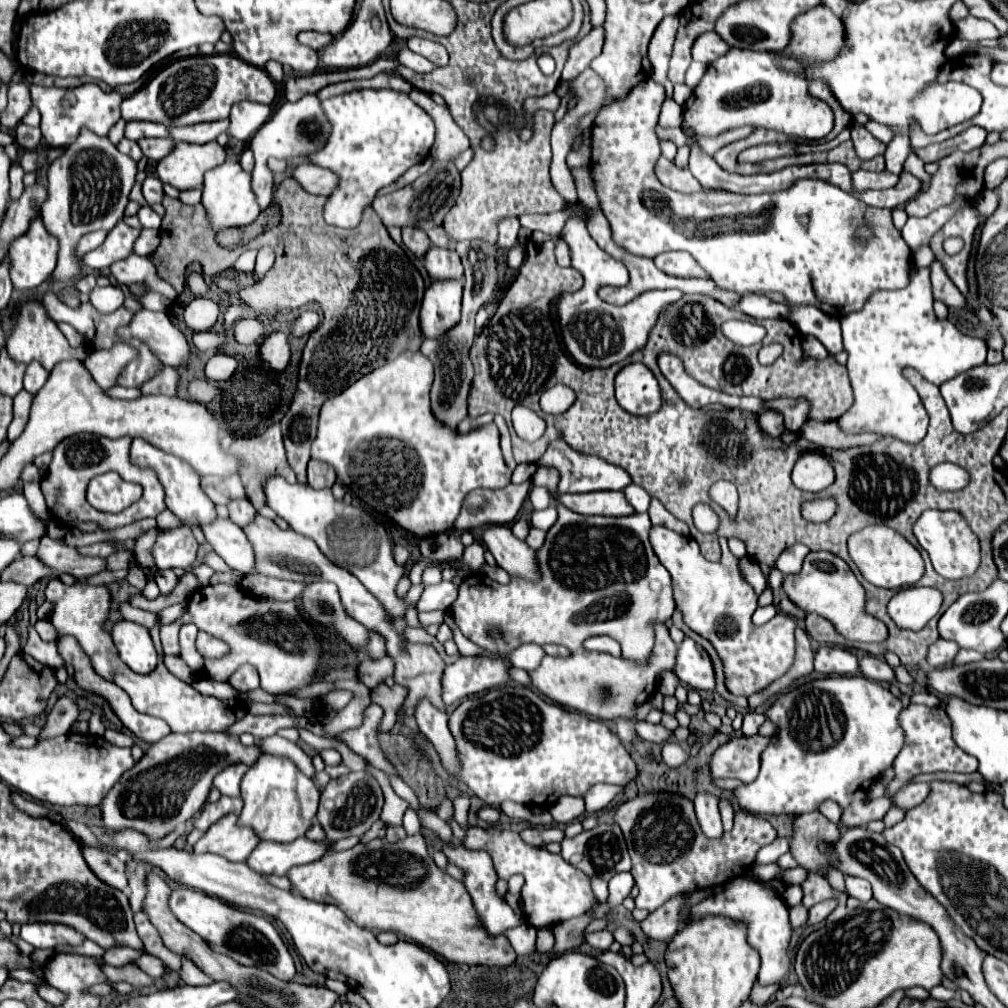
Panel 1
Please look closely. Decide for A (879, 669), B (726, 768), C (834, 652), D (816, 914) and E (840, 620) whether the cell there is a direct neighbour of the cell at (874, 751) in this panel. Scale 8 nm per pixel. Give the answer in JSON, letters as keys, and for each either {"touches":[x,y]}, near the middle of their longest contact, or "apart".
{"A":{"touches":[872,679]},"B":{"touches":[759,762]},"C":{"touches":[842,675]},"D":"apart","E":"apart"}

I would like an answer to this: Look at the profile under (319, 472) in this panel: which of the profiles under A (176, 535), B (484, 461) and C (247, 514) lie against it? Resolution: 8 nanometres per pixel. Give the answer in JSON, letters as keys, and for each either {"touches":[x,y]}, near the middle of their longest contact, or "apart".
{"A":"apart","B":{"touches":[328,464]},"C":"apart"}

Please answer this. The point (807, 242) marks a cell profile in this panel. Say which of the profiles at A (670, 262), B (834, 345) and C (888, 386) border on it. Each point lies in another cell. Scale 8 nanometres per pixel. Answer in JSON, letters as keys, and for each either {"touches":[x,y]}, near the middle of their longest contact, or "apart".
{"A":{"touches":[691,255]},"B":{"touches":[803,305]},"C":{"touches":[883,289]}}

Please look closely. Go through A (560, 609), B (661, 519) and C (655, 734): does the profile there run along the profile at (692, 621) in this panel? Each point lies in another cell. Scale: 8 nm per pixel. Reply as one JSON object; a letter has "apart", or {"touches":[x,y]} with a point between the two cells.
{"A":{"touches":[663,565]},"B":{"touches":[668,528]},"C":"apart"}

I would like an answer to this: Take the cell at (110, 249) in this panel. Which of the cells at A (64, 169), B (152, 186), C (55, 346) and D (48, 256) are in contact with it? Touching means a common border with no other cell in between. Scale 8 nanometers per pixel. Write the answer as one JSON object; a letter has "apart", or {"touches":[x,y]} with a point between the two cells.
{"A":{"touches":[115,226]},"B":"apart","C":"apart","D":"apart"}

